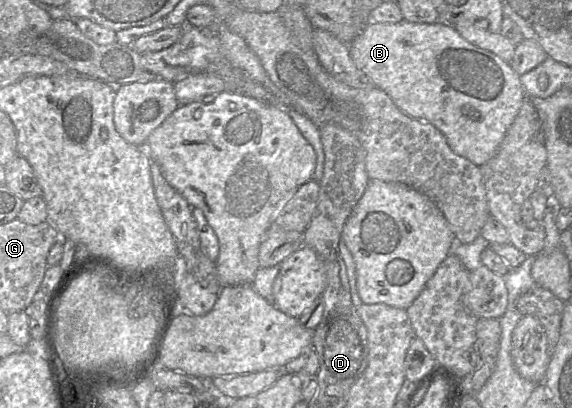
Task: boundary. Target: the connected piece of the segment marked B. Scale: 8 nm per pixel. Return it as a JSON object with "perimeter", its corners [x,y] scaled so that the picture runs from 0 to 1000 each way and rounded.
{"perimeter":[[[703,49],[691,59],[643,56],[608,113],[622,164],[671,223],[705,277],[760,309],[795,377],[837,409],[865,380],[921,238],[909,186],[888,152],[823,108],[794,64],[773,54],[748,59]]]}

